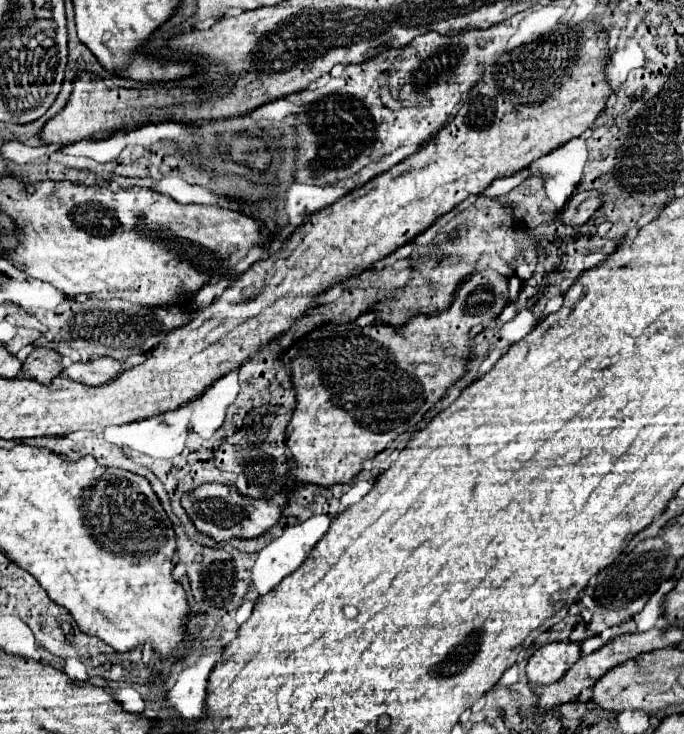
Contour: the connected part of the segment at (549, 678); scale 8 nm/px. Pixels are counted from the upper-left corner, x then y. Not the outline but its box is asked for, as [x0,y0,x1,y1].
[526,642,582,686]

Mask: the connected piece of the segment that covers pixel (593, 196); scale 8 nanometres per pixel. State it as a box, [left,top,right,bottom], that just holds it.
[558,190,602,226]

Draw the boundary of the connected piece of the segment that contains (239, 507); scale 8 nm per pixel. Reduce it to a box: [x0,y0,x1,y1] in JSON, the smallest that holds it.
[182,484,288,542]

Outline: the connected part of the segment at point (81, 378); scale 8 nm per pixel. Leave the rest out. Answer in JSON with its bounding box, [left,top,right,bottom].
[64,358,122,386]

